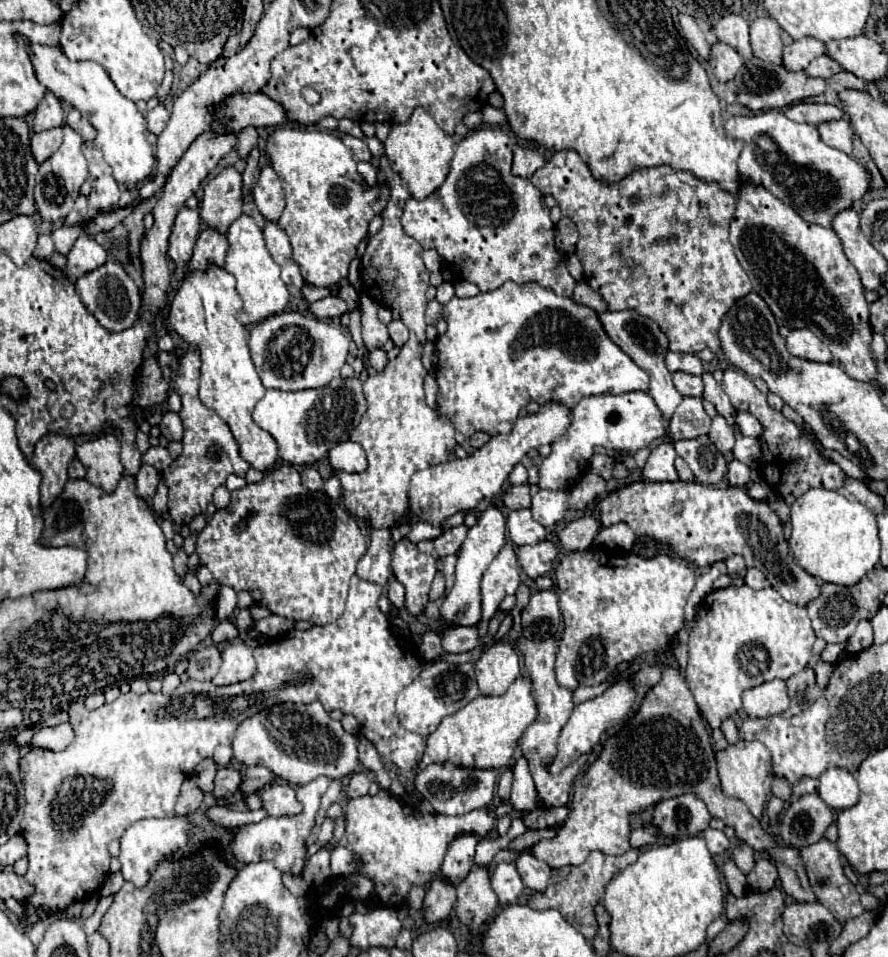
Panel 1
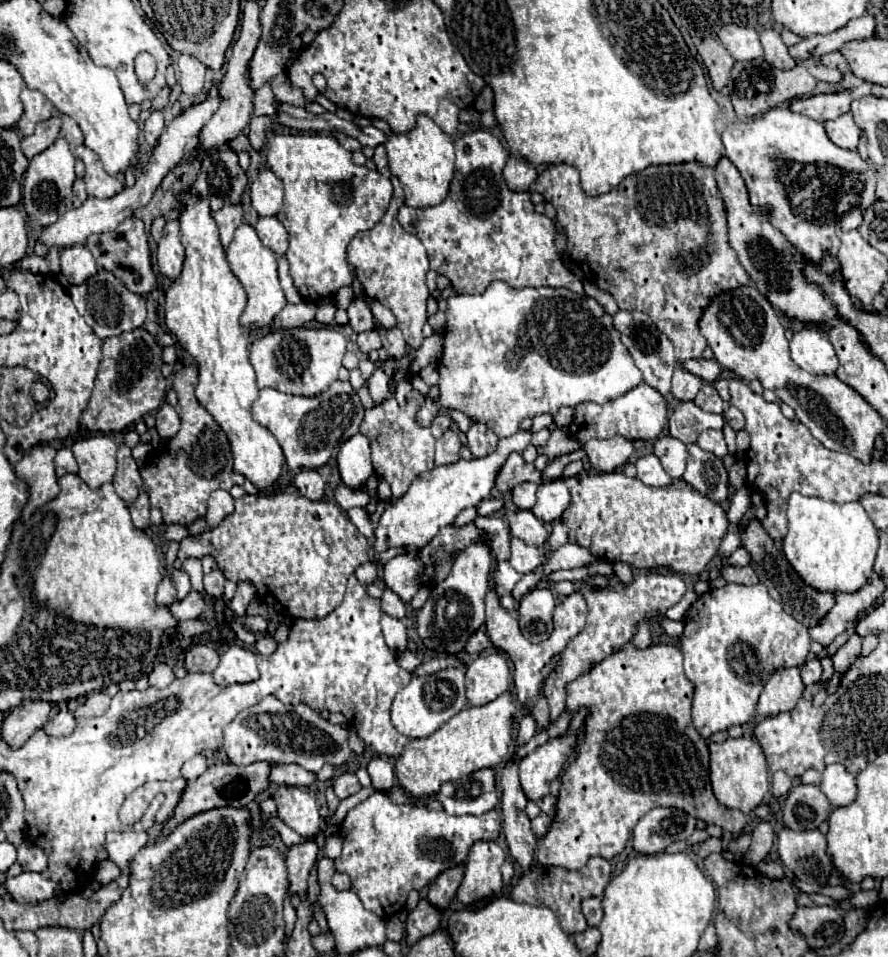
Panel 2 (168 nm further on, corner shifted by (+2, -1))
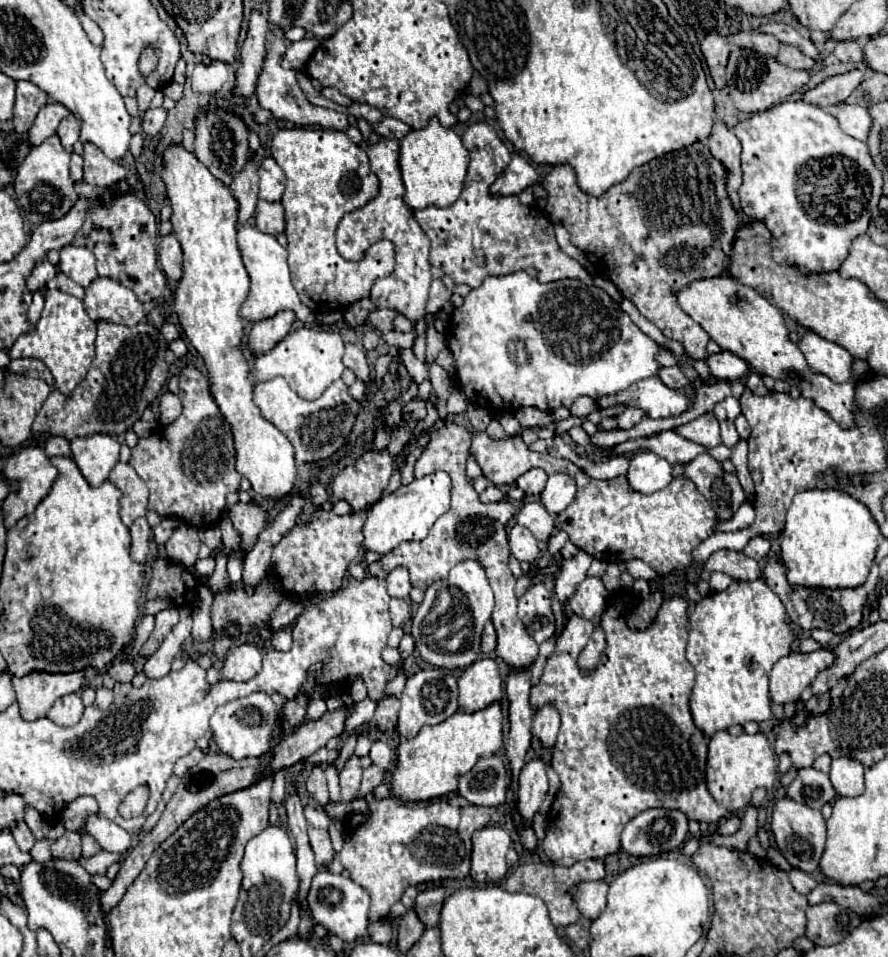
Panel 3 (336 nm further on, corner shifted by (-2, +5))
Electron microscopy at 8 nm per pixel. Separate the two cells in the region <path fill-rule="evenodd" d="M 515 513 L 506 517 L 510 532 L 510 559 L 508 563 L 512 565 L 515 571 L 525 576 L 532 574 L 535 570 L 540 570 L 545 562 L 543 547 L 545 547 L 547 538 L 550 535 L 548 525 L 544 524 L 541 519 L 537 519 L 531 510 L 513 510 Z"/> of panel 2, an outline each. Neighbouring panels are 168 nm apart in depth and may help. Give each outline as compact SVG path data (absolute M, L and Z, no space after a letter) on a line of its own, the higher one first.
M513 510L515 513L506 517L510 537L522 539L525 543L543 549L550 535L548 525L537 519L531 510Z
M515 537L510 539L510 559L508 563L515 571L525 576L532 574L535 570L540 570L545 562L543 549L531 546L522 539Z

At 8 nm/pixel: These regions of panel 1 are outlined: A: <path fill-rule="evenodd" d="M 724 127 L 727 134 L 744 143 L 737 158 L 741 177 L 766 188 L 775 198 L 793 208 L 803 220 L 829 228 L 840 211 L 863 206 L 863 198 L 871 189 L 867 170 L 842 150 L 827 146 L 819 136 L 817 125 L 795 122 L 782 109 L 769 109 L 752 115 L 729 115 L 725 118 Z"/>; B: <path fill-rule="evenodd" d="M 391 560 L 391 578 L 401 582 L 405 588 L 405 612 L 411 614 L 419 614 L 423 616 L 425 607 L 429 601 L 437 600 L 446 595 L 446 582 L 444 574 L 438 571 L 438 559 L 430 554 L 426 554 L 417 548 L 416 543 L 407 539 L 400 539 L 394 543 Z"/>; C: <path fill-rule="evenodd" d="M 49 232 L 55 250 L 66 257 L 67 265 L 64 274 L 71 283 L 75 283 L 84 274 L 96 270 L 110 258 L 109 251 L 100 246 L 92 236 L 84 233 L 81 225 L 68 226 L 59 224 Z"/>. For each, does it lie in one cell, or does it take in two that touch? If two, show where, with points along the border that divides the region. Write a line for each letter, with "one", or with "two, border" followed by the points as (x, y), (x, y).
A: one
B: two, border (437, 570), (428, 589), (427, 597), (430, 600)
C: two, border (83, 232), (72, 243), (66, 256)

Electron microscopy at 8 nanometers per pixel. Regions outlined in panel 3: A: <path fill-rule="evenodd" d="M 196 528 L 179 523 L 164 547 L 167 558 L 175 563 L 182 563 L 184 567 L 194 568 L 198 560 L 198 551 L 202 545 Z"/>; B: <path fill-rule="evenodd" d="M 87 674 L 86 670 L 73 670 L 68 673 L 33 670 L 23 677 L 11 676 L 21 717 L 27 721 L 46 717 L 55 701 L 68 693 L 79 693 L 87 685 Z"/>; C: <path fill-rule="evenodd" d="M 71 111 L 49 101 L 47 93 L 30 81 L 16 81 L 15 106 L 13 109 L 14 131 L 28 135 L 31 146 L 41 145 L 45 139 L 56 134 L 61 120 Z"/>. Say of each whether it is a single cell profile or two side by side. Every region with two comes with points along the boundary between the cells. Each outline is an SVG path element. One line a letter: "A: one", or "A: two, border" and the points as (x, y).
A: one
B: one
C: two, border (48, 100), (37, 112), (27, 134)

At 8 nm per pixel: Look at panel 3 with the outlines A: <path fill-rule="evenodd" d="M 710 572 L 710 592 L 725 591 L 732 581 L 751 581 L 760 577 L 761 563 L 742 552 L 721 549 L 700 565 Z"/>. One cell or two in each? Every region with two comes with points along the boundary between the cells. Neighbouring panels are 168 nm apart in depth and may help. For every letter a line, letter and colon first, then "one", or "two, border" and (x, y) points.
A: two, border (710, 573), (714, 571), (724, 572), (733, 580)

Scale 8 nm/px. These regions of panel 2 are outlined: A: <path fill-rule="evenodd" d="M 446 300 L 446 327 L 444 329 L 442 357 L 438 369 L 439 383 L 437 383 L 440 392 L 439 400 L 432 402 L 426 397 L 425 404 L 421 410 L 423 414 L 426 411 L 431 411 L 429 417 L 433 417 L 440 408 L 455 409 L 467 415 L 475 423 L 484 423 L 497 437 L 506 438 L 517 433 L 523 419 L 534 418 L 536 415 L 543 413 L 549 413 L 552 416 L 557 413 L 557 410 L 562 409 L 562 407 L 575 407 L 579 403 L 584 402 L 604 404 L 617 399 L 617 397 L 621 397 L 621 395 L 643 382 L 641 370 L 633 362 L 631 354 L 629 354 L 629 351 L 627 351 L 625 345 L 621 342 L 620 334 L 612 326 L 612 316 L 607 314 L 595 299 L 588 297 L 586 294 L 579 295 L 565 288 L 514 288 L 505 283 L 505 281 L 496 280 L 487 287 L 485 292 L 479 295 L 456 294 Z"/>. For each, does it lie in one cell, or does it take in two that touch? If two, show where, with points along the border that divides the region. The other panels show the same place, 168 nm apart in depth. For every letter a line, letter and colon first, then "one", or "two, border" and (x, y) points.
A: one

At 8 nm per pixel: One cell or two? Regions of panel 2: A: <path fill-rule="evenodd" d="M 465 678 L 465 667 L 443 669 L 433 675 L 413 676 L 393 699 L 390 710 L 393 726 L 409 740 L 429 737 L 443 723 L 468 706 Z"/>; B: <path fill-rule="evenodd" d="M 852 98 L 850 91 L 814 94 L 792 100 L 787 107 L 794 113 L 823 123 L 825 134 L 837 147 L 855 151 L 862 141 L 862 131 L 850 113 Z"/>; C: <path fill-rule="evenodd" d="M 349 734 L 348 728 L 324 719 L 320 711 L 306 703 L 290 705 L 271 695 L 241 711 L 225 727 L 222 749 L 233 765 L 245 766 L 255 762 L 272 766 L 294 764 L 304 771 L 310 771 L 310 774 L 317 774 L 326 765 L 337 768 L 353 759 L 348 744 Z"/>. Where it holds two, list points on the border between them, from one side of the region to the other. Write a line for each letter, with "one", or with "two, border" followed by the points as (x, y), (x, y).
A: one
B: two, border (849, 112), (826, 120), (823, 123)
C: one

